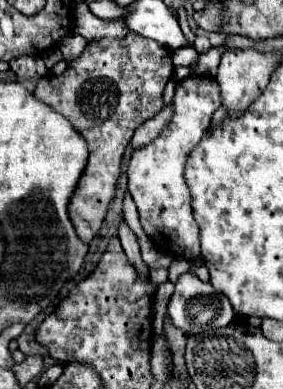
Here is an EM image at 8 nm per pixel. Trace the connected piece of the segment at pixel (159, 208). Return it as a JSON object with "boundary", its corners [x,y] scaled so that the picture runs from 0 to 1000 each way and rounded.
{"boundary":[[[739,198],[654,203],[618,229],[618,290],[576,342],[519,378],[470,388],[449,455],[456,496],[484,527],[498,578],[541,630],[618,661],[682,671],[703,661],[703,584],[675,537],[675,486],[654,465],[668,393],[739,332],[746,296],[774,280],[774,219]]]}

